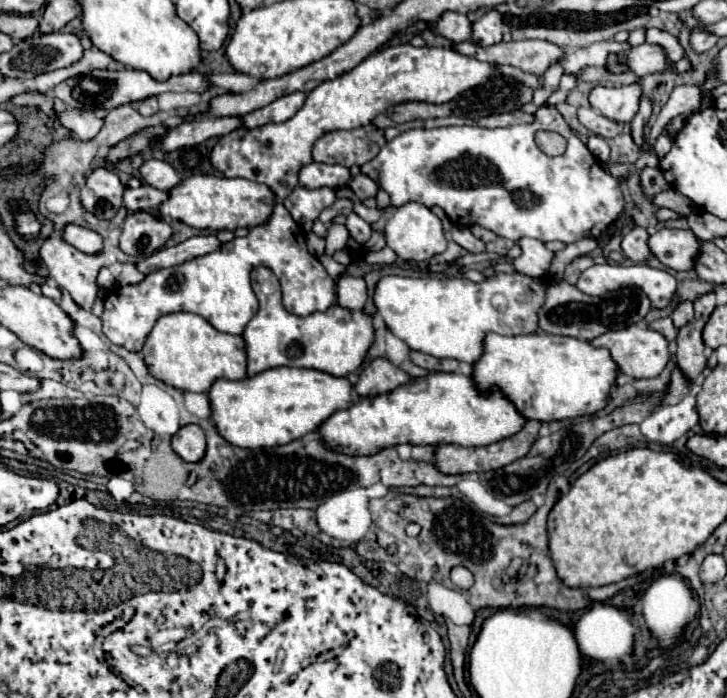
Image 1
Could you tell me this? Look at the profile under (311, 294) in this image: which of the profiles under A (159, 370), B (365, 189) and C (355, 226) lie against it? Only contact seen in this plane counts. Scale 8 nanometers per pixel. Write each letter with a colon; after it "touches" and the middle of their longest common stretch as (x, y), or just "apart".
A: touches (192, 313)
B: apart
C: apart

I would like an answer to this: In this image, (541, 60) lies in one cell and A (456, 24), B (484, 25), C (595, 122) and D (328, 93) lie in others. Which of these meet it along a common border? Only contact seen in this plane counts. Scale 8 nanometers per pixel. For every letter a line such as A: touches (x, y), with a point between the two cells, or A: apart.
A: touches (463, 42)
B: touches (487, 45)
C: apart
D: touches (473, 57)

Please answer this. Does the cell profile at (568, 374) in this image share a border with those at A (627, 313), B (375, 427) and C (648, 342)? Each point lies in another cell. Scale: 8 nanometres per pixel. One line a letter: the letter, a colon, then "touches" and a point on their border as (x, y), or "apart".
A: touches (565, 335)
B: touches (503, 392)
C: touches (609, 352)

